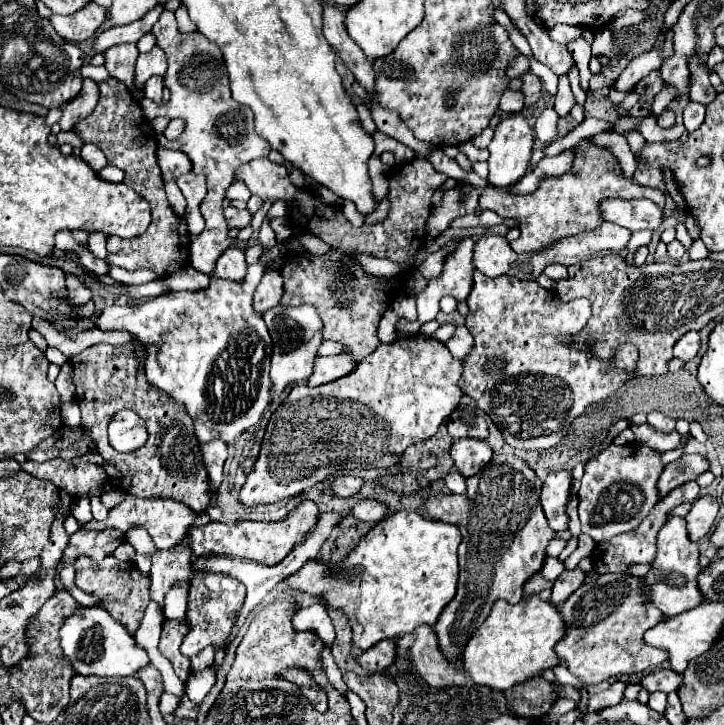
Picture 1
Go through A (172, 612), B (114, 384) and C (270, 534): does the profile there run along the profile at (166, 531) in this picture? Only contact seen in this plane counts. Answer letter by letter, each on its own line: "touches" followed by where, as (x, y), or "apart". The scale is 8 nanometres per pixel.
A: apart
B: touches (166, 498)
C: touches (191, 527)

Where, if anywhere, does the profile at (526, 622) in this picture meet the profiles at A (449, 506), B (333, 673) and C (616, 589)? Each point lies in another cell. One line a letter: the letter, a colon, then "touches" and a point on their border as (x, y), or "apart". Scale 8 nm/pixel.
A: touches (482, 623)
B: apart
C: touches (563, 634)

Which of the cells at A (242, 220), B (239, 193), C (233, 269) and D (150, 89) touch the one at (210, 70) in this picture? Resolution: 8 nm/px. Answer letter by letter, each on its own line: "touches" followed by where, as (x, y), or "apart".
A: touches (224, 218)
B: touches (229, 186)
C: touches (222, 253)
D: touches (150, 99)

